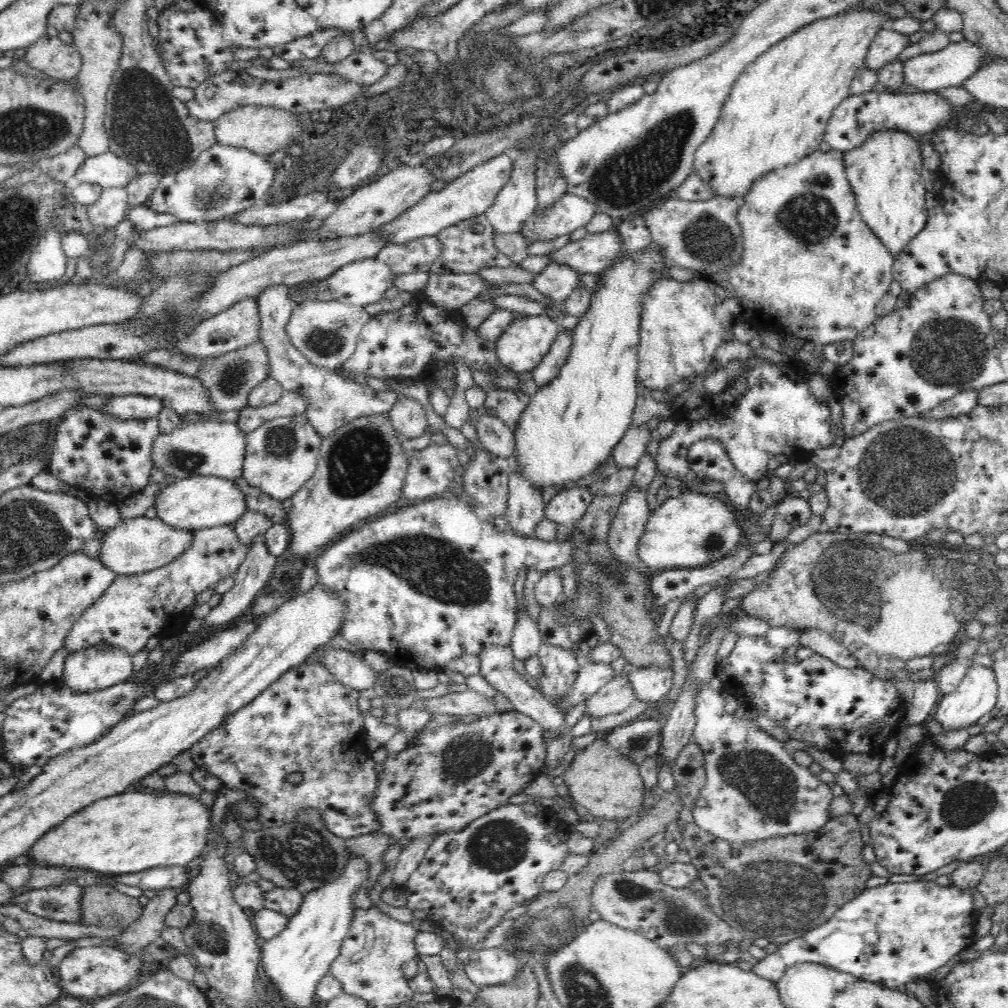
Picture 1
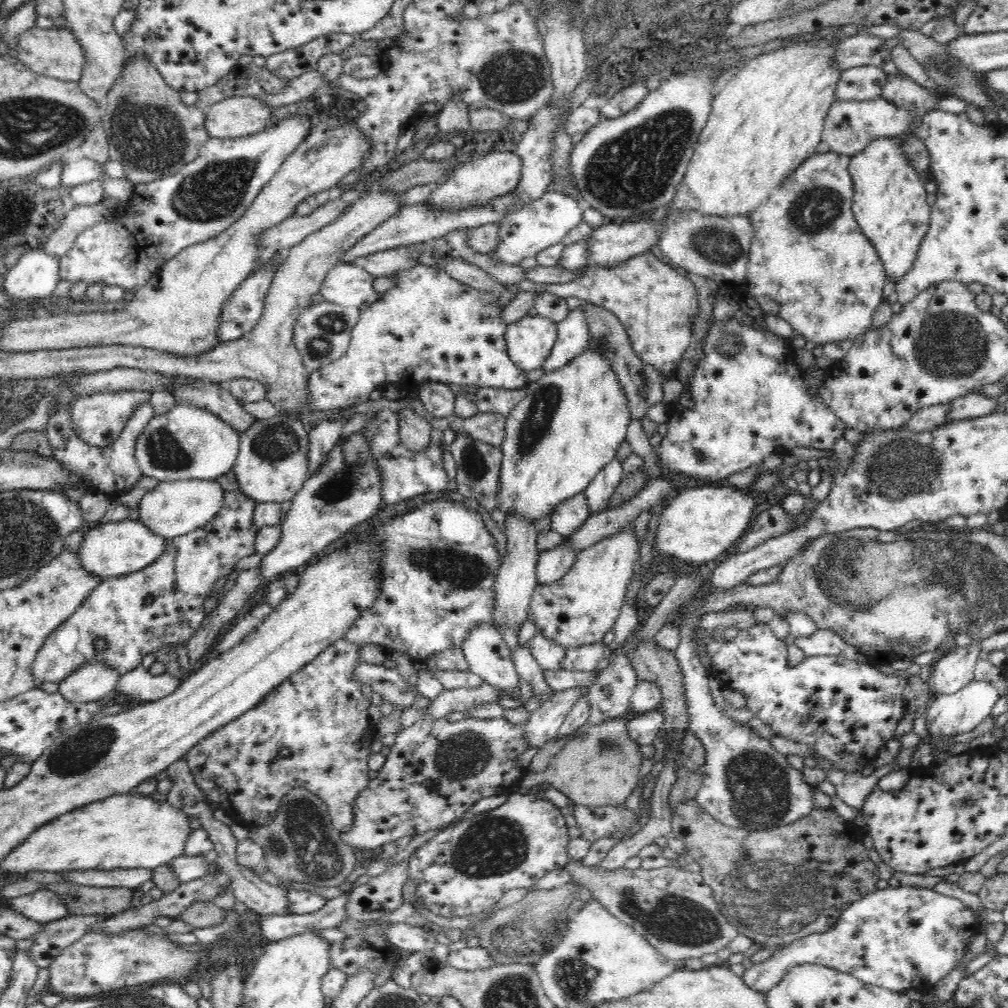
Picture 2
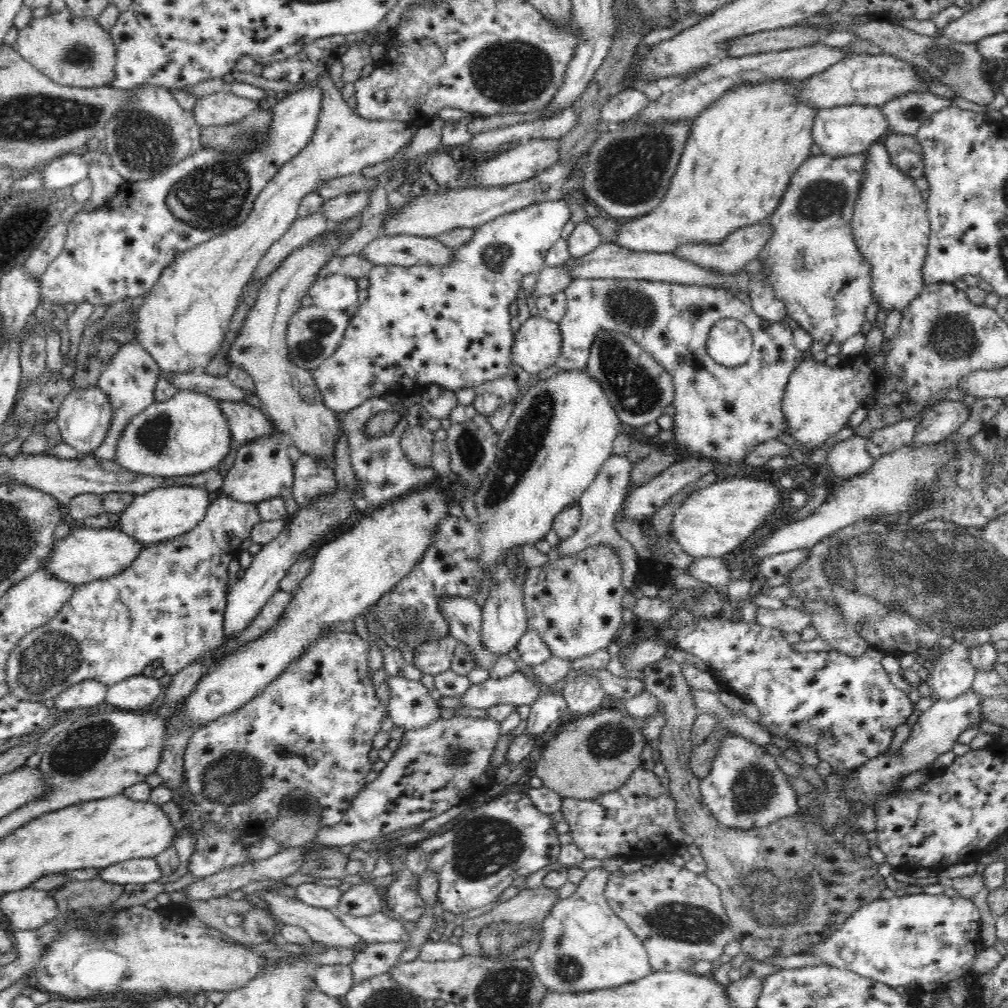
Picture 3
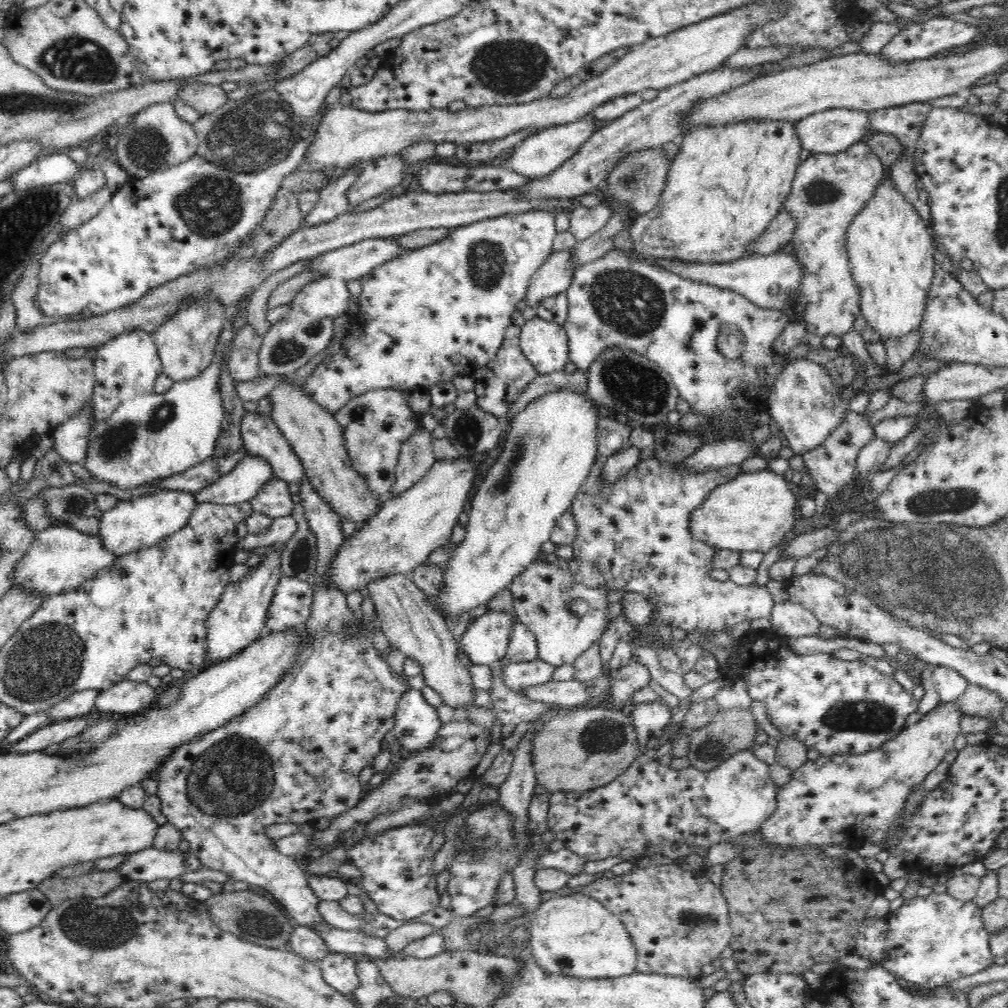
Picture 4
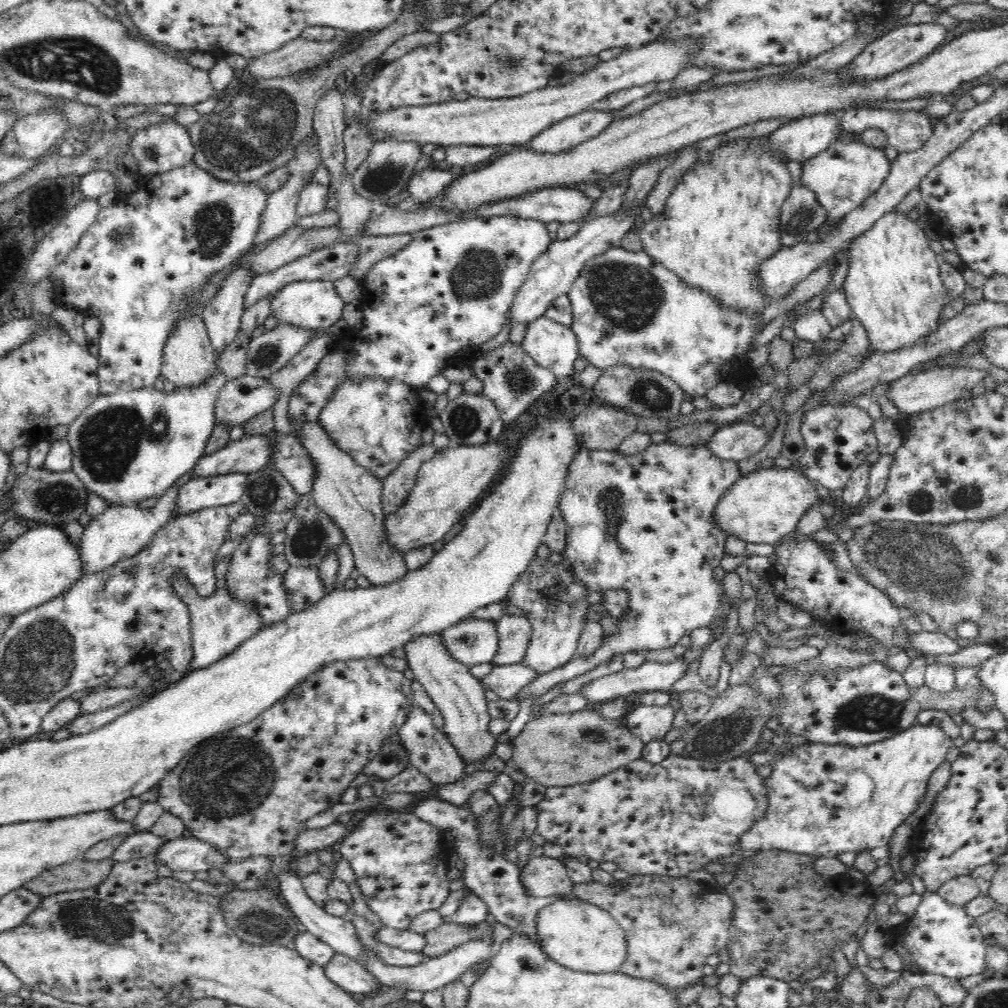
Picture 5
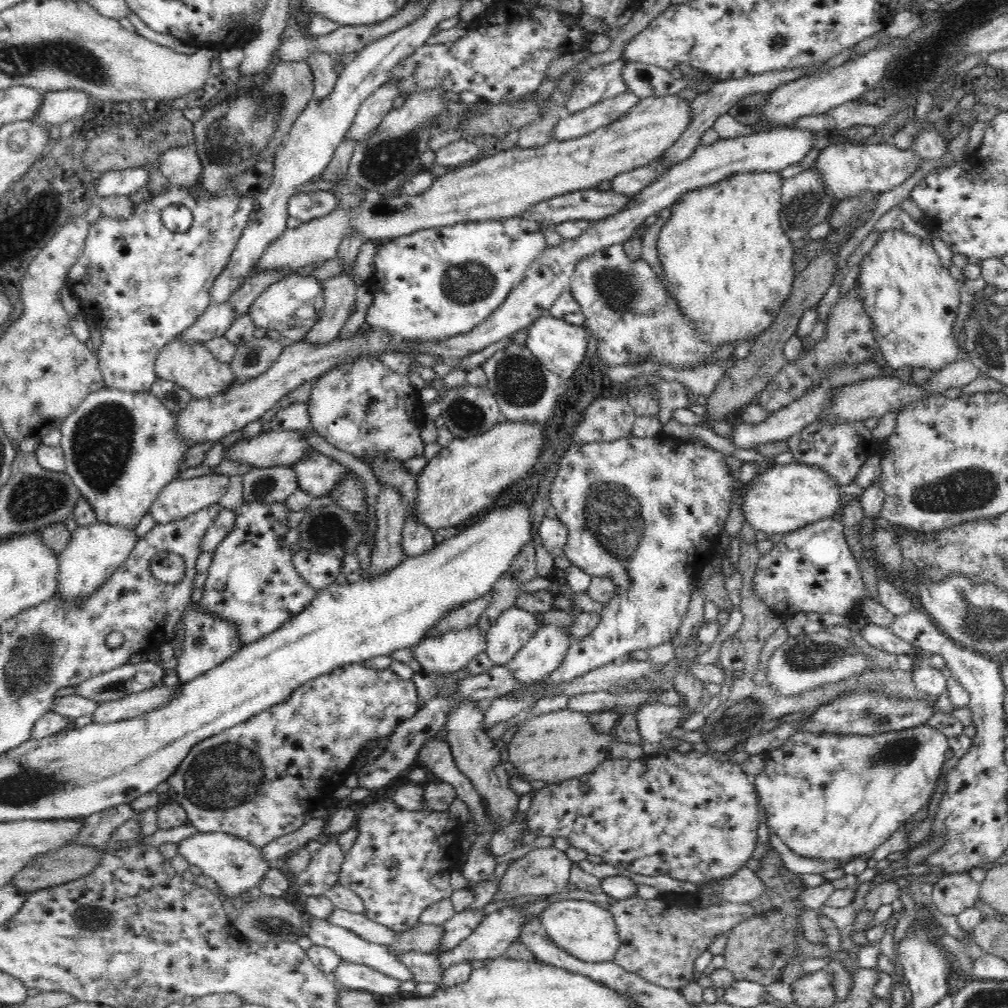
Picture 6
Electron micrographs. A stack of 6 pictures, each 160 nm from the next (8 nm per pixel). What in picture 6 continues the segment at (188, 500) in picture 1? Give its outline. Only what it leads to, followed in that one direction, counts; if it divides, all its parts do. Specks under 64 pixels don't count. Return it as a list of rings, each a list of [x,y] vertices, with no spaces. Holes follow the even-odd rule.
[[[100,521],[90,526],[78,526],[70,536],[66,548],[58,555],[60,572],[54,597],[60,597],[64,603],[73,603],[76,599],[85,599],[95,593],[97,588],[102,586],[102,583],[130,556],[138,539],[135,528]]]

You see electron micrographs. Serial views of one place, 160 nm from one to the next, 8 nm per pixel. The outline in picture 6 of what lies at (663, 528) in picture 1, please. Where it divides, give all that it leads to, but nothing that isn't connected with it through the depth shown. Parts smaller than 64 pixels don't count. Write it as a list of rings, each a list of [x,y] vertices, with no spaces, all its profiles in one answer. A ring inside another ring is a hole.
[[[793,461],[782,465],[775,463],[751,481],[752,484],[746,488],[748,492],[744,496],[741,511],[745,522],[748,522],[755,532],[765,532],[768,536],[792,532],[807,524],[815,523],[816,520],[830,518],[836,511],[841,512],[844,508],[844,506],[841,508],[841,503],[846,503],[849,499],[843,499],[839,490],[840,485],[829,474],[826,474],[826,470],[802,462]]]

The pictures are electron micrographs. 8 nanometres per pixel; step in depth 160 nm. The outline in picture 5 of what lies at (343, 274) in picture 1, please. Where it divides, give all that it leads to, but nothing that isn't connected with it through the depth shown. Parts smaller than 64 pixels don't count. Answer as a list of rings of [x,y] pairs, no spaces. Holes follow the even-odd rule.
[[[300,280],[287,284],[276,292],[272,300],[270,314],[278,323],[290,323],[292,327],[306,327],[306,329],[328,329],[342,318],[345,302],[331,280]]]

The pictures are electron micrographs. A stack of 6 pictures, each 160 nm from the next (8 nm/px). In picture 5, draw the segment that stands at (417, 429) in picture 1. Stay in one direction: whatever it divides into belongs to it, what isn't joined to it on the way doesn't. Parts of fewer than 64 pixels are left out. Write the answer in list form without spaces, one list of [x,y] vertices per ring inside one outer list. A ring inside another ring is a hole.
[[[422,443],[411,450],[407,457],[383,480],[382,511],[387,517],[389,512],[397,511],[408,500],[416,476],[424,462],[430,460],[437,450],[432,444]]]

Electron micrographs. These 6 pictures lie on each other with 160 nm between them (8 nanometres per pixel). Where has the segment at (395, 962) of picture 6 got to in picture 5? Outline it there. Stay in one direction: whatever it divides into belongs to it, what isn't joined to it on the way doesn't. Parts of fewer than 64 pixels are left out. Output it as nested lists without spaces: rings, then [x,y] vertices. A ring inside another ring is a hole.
[[[367,656],[324,665],[307,676],[283,699],[261,712],[254,720],[241,724],[200,741],[186,756],[159,782],[157,802],[163,812],[172,813],[192,831],[194,838],[216,847],[228,861],[241,862],[248,858],[264,856],[272,861],[272,874],[280,884],[280,894],[286,906],[306,926],[310,934],[321,938],[334,952],[346,955],[365,966],[381,985],[398,984],[408,990],[442,989],[459,980],[462,974],[476,964],[493,958],[496,947],[493,933],[484,938],[468,940],[460,946],[436,957],[429,957],[423,964],[414,967],[390,966],[381,962],[374,948],[364,950],[355,926],[341,917],[334,917],[319,908],[306,893],[303,881],[294,870],[292,850],[295,849],[298,833],[306,830],[303,825],[308,818],[340,804],[343,792],[350,788],[352,780],[362,774],[364,766],[380,754],[386,738],[394,736],[404,725],[408,711],[413,707],[410,679],[403,672],[384,665],[382,657]]]

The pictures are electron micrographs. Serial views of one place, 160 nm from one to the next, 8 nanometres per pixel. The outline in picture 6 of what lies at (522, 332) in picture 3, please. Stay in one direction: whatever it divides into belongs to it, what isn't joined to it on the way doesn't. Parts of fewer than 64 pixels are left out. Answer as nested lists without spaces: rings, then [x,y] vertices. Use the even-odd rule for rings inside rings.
[[[552,315],[540,317],[527,328],[527,348],[541,364],[562,379],[569,379],[585,359],[588,344],[587,331],[584,326],[568,324]]]

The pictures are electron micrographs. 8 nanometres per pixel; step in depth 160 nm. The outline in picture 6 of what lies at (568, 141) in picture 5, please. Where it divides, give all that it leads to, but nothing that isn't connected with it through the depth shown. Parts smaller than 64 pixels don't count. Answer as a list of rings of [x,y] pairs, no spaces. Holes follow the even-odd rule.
[[[628,90],[616,98],[606,98],[586,110],[569,114],[566,118],[561,118],[554,126],[553,140],[572,140],[590,134],[620,118],[639,100],[640,98]]]

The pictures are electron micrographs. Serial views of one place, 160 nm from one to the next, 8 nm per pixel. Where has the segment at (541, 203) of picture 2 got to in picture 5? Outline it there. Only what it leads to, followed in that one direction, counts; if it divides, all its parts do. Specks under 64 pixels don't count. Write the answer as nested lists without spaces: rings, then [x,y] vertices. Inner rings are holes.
[[[490,216],[490,218],[472,218],[472,220],[464,219],[458,222],[448,222],[448,224],[440,224],[440,226],[432,226],[432,228],[424,228],[414,233],[414,240],[394,254],[376,262],[366,274],[363,274],[361,280],[361,287],[364,292],[362,314],[364,322],[362,328],[356,331],[356,334],[348,340],[340,340],[334,343],[334,348],[326,353],[322,358],[320,364],[313,374],[310,374],[295,390],[289,402],[289,419],[300,420],[301,422],[317,422],[319,415],[324,411],[324,407],[333,398],[335,391],[349,379],[366,379],[367,377],[374,377],[376,379],[384,380],[400,380],[412,389],[426,388],[428,382],[434,379],[434,376],[441,374],[447,367],[459,366],[463,367],[465,361],[471,360],[471,353],[478,352],[482,344],[486,344],[488,340],[496,338],[502,330],[502,325],[506,322],[508,310],[512,308],[512,302],[516,298],[516,292],[524,284],[530,272],[532,264],[538,256],[548,250],[548,246],[552,242],[550,234],[546,229],[546,223],[540,220],[525,219],[517,216]]]

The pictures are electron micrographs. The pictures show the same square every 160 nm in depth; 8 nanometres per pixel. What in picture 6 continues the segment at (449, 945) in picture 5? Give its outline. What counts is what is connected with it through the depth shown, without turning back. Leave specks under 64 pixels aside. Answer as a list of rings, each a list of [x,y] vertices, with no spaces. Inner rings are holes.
[[[418,922],[414,928],[410,928],[406,932],[400,932],[398,942],[390,944],[388,950],[396,956],[408,951],[419,953],[438,952],[441,949],[442,936],[444,936],[443,925],[420,924]]]

